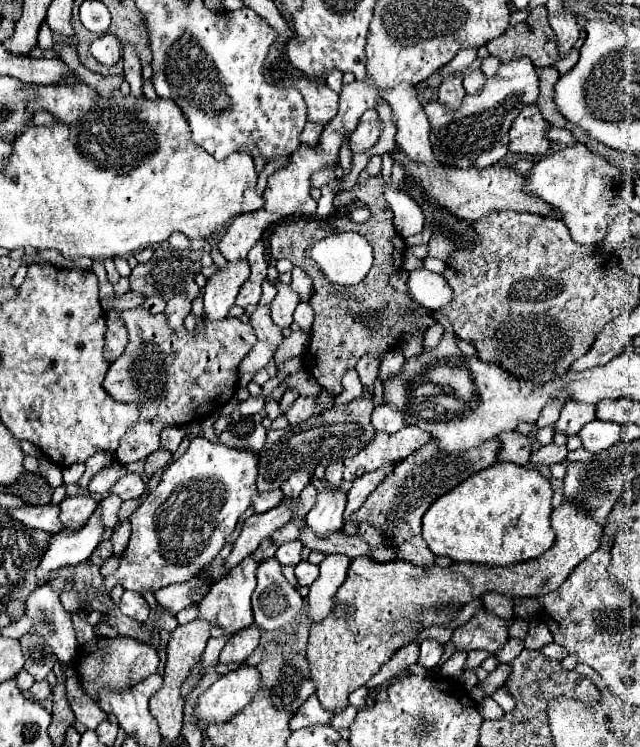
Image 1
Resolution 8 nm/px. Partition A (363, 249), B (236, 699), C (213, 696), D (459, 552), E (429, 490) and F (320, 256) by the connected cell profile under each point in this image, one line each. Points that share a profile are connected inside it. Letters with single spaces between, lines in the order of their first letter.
A F
B C
D
E

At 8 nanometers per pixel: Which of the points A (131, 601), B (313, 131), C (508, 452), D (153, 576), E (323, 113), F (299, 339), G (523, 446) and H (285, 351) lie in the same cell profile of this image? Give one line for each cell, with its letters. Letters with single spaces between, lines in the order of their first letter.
A
B
C G
D
E
F H

